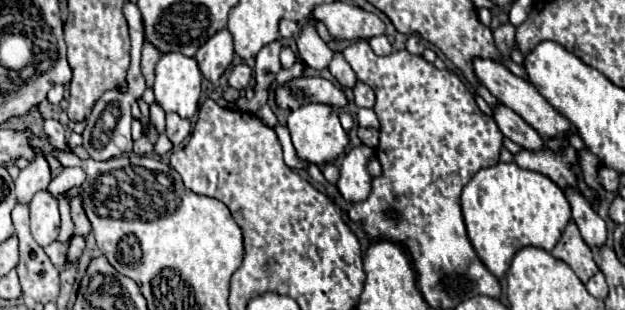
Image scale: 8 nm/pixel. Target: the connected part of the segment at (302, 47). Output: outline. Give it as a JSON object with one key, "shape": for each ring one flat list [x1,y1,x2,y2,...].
{"shape":[[309,18,301,30,295,36,297,42,297,52,299,58,303,58,303,62,315,70,323,70,329,66,331,58,333,58,333,50,319,38,317,34,317,21]]}

